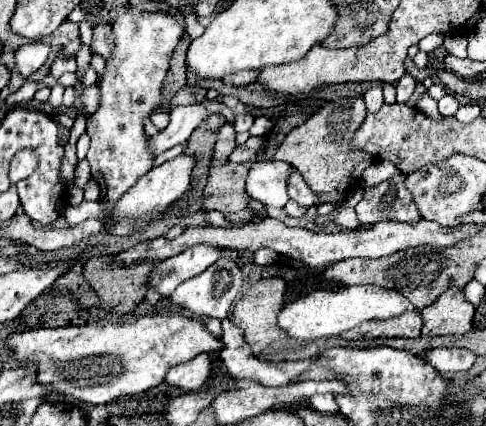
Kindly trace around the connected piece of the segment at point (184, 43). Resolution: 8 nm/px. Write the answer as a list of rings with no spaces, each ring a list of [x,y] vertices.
[[[184,36],[174,54],[172,54],[172,60],[170,60],[170,70],[168,70],[168,76],[166,76],[166,82],[164,82],[164,104],[162,104],[162,110],[170,110],[170,98],[180,90],[184,88],[186,84],[186,50],[188,50],[188,44],[190,44],[190,38]]]

